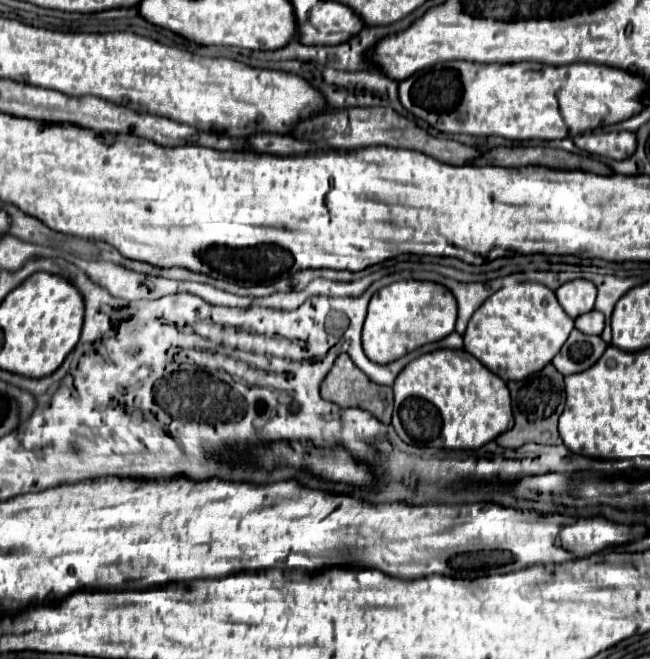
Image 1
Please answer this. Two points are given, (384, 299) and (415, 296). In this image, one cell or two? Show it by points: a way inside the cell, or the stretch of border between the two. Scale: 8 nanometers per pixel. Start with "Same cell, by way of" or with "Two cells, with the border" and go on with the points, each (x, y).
Same cell, by way of (399, 303)

